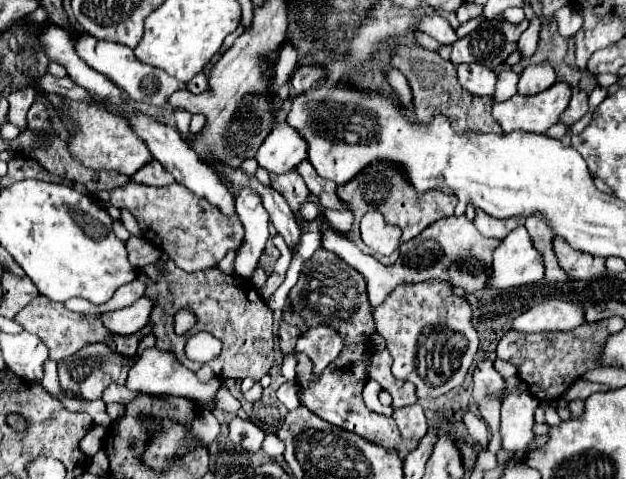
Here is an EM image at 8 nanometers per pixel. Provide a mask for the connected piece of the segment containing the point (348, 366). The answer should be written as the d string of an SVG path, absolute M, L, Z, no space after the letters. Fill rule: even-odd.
M326 260L326 264L328 264L326 268L318 268L318 266L310 266L308 262L308 268L302 270L298 284L290 290L288 300L292 304L292 310L296 310L296 314L300 314L300 318L308 322L308 328L326 324L332 330L340 332L344 336L344 348L338 354L338 358L322 370L320 376L314 376L310 372L310 366L306 366L306 358L296 356L298 358L296 382L300 386L298 398L312 412L322 410L318 416L324 418L326 422L330 424L336 422L334 426L354 432L388 450L396 450L396 454L406 458L408 452L416 448L418 440L404 442L404 438L400 438L400 430L394 418L368 410L360 396L362 386L368 380L368 364L372 356L372 334L376 332L364 276L358 274L358 270L352 270L352 266L348 266L344 260L340 260L340 270L332 270L332 264L336 266L336 260Z

